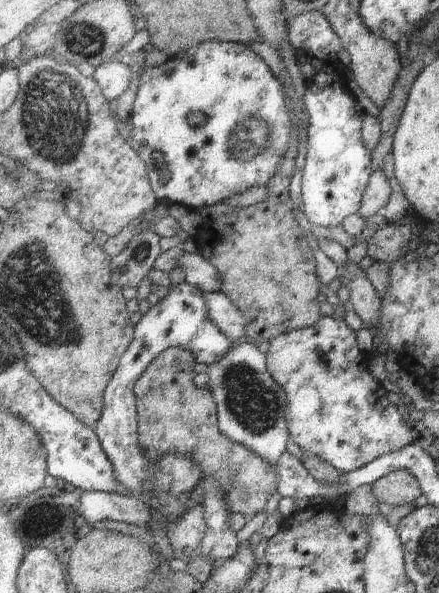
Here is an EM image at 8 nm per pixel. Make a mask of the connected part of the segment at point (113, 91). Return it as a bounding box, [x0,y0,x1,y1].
[92,60,132,100]

